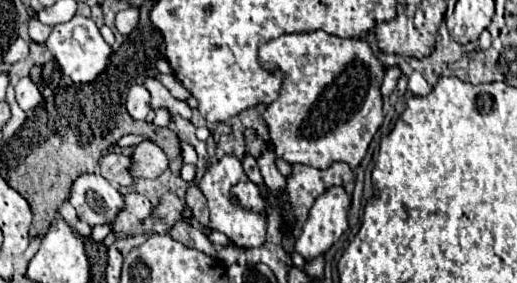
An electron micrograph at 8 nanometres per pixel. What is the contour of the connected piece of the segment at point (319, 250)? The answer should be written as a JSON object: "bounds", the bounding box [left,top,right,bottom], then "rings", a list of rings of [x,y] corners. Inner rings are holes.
{"bounds":[295,186,349,260],"rings":[[[333,186],[325,194],[321,194],[309,212],[295,252],[305,260],[313,260],[325,254],[347,230],[347,210],[349,196],[345,188]]]}

